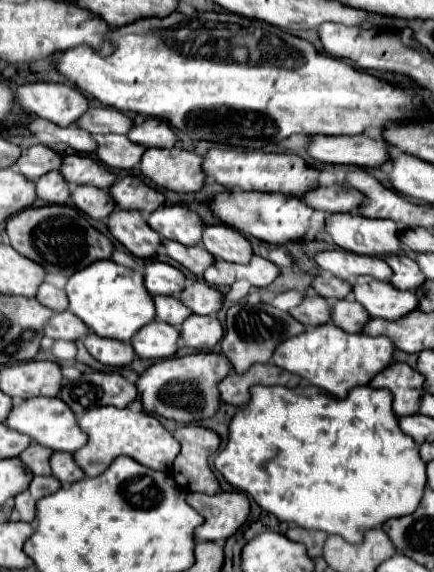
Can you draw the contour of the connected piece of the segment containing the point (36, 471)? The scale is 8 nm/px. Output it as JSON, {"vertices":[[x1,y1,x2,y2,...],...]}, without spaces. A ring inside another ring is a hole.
{"vertices":[[33,443,29,449,25,449,19,455,19,459,33,471,33,475,51,475,51,467,49,467,51,453,53,453,51,449]]}

